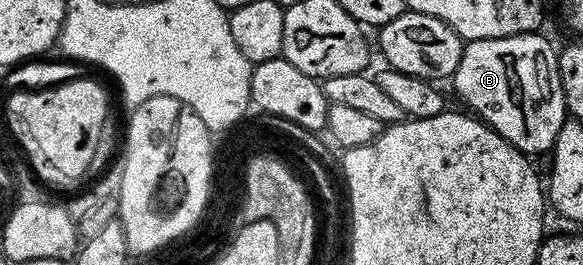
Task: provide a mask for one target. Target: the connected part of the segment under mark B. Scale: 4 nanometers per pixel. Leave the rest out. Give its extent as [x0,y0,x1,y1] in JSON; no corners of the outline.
[451,31,567,154]

